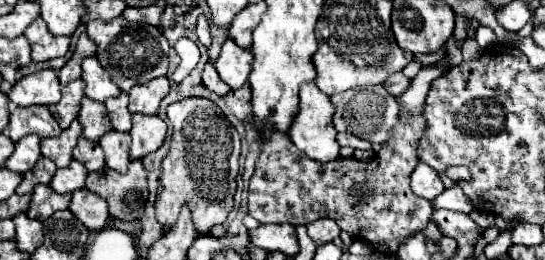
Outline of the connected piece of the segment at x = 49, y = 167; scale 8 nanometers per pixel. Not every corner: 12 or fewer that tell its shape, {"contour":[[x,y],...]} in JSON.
{"contour":[[40,156],[22,176],[16,194],[32,194],[36,184],[50,184],[56,164]]}

